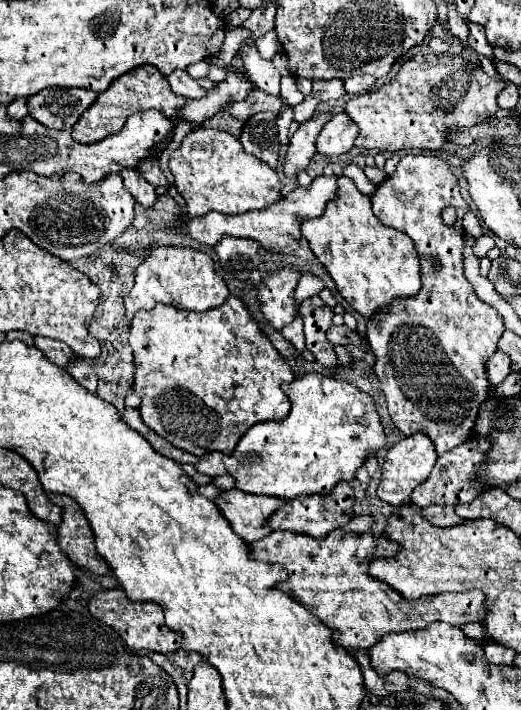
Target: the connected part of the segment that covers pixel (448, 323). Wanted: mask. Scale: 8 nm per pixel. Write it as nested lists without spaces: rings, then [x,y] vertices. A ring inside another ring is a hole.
[[[434,155],[402,157],[398,169],[376,185],[376,191],[372,195],[372,209],[380,223],[406,233],[414,241],[422,267],[420,291],[412,297],[398,297],[380,313],[374,313],[366,323],[366,339],[376,357],[374,373],[380,379],[380,389],[386,395],[388,411],[394,425],[404,435],[412,435],[416,431],[426,433],[432,439],[438,455],[442,455],[456,445],[462,445],[474,427],[478,407],[488,395],[484,365],[496,351],[496,343],[504,331],[504,319],[492,305],[478,299],[472,283],[464,277],[462,217],[468,211],[468,203],[460,195],[458,179],[454,177],[448,161]],[[448,205],[454,207],[458,215],[458,221],[452,227],[444,225],[440,215],[442,209]]]

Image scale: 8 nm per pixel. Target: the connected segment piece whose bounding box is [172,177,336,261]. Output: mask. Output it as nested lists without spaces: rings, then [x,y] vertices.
[[[316,177],[312,181],[310,187],[296,187],[294,191],[290,191],[288,195],[284,195],[280,201],[258,209],[258,211],[248,211],[242,215],[220,215],[216,211],[210,211],[208,215],[202,217],[186,217],[186,219],[178,219],[174,221],[172,229],[176,233],[188,235],[192,237],[196,243],[206,245],[206,247],[214,247],[222,235],[232,235],[232,237],[250,237],[260,241],[266,249],[282,253],[282,255],[294,255],[300,257],[304,261],[312,259],[312,251],[308,241],[302,235],[292,235],[286,239],[286,233],[300,233],[300,223],[304,219],[310,217],[318,217],[324,211],[324,205],[336,197],[336,177]]]

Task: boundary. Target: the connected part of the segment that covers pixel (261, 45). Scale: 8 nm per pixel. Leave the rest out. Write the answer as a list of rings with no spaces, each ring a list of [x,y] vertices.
[[[272,29],[262,39],[256,39],[256,47],[262,59],[272,59],[272,55],[280,51],[280,41],[276,41],[276,31]]]

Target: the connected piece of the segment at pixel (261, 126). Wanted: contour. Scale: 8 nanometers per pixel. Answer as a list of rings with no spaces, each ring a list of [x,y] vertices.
[[[256,113],[256,117],[248,119],[248,125],[244,125],[240,133],[240,143],[246,153],[258,157],[272,169],[278,163],[278,127],[276,127],[276,115],[274,113]]]

